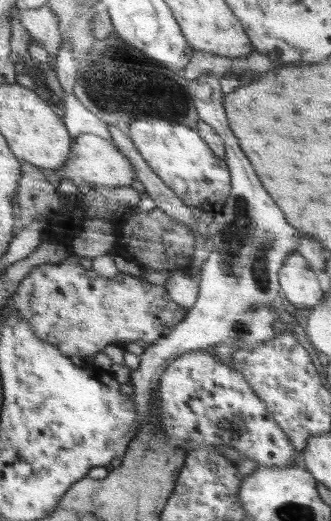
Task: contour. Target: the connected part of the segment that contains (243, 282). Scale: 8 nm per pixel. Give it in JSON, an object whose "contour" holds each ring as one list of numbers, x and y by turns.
{"contour":[[201,75,188,83,188,91,192,96,198,120,210,124,225,142,225,150,227,150,225,162,230,170,233,168,231,170,232,190,222,210,215,215,213,220,211,229,213,247,210,250,209,258,201,266,197,302,188,310,183,322,173,328,171,334,156,340,155,343,151,343,144,349,143,353,140,354,141,364,139,368,131,372,129,384,133,386,133,393,130,396,135,400,137,413,139,413,137,416,139,430,148,416,152,389,158,384,160,377,164,375,165,368,175,362,181,354,189,351,205,351,207,348,221,345,231,347,232,351,239,348,253,348,265,340,273,340,282,333,280,329,273,327,273,324,280,321,273,302,275,302,275,296,279,292,279,274,289,256,293,252,297,252,300,246,299,230,289,226,283,212,275,206,271,196,265,192,265,188,261,186,259,178,255,176,255,170,251,168,249,160,245,158,245,154,237,146,237,138,231,134,231,130,227,126,220,78,215,75]]}

